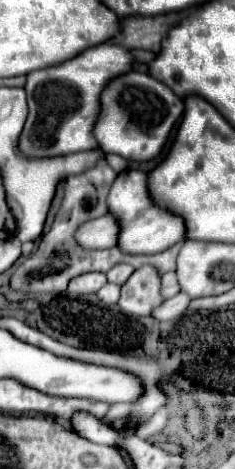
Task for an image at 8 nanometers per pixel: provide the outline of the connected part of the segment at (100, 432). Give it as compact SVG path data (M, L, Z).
M75 412L71 418L71 424L77 434L81 434L83 438L87 438L95 444L107 444L107 446L111 444L113 446L119 436L119 430L113 430L109 424L97 420L85 412Z

